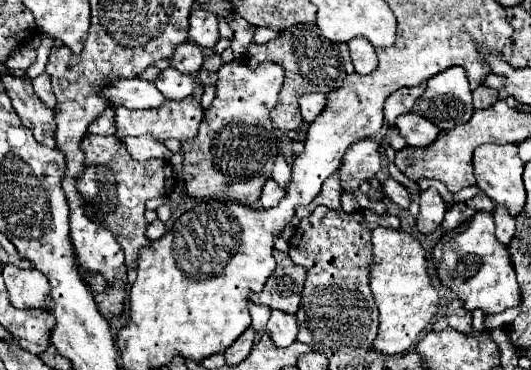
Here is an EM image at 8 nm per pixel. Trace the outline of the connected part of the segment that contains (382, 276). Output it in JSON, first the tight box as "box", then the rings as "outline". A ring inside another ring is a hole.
{"box":[371,226,439,354],"outline":[[[375,226],[371,232],[373,238],[373,256],[375,262],[371,266],[371,292],[375,298],[375,304],[379,308],[379,334],[373,342],[373,348],[383,354],[403,354],[407,352],[421,336],[421,332],[433,322],[437,310],[439,310],[439,292],[435,290],[431,276],[427,272],[427,256],[417,238],[413,238],[403,228],[381,228]]]}

